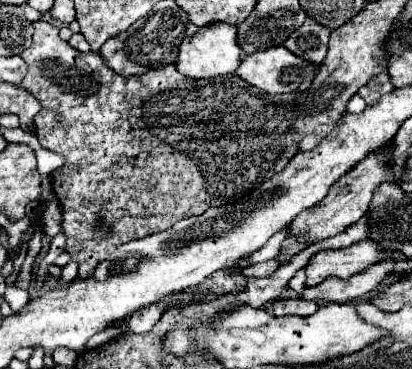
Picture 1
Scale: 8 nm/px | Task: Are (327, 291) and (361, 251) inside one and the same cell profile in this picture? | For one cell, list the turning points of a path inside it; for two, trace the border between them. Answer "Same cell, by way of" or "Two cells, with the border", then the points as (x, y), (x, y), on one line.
Two cells, with the border (306, 287), (317, 286), (330, 277), (348, 279), (355, 273), (367, 270), (389, 257)

